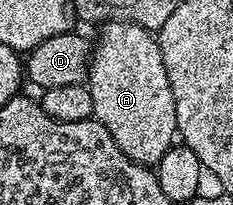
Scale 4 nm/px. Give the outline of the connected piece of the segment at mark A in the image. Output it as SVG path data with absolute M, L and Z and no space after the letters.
M106 22L100 28L101 36L92 48L89 61L87 86L93 102L93 115L111 133L115 145L135 163L155 165L178 138L175 117L175 97L171 81L167 81L167 65L163 65L163 53L156 38L145 28L132 22Z

